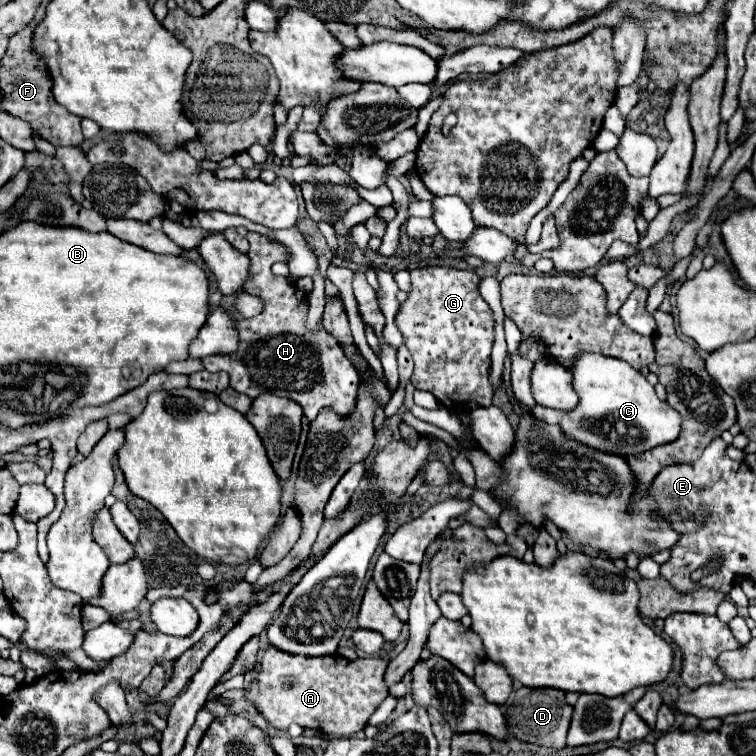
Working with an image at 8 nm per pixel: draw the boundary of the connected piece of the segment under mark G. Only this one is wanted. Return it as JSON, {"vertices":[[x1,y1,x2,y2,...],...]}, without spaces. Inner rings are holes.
{"vertices":[[426,266,426,268,414,268,412,270,412,290,408,300,400,306,400,312,396,316,396,324,404,336,404,344,410,348,410,354,414,358,414,374,412,374,412,384,418,390,426,390,432,392,436,396,436,400,440,402,440,406,444,406,446,410,450,410,456,416,462,414,470,414,472,410,476,410,478,406,488,406,492,400,492,392,496,390,496,386,490,384,490,350,492,350,492,342,494,342,494,320,492,320,492,310,486,304,486,300,480,296,478,292,478,284,480,284,480,276,474,270,456,270,456,268,448,268,448,266]]}

